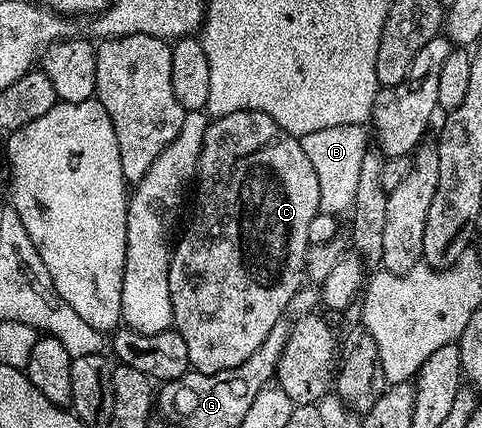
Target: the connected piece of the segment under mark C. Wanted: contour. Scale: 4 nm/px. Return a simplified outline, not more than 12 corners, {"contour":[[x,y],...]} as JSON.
{"contour":[[263,112],[211,119],[168,266],[193,371],[306,280],[320,186]]}

